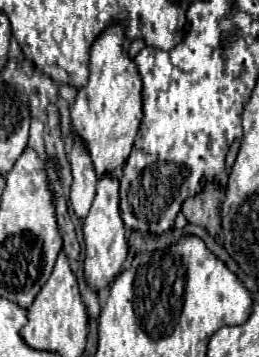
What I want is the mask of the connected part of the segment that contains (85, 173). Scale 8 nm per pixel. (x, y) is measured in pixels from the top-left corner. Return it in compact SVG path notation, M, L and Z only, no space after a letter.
M74 139L74 147L70 153L70 167L72 167L72 189L70 189L70 207L74 215L84 221L90 211L90 205L96 197L98 175L94 173L92 159L84 149L80 139Z

